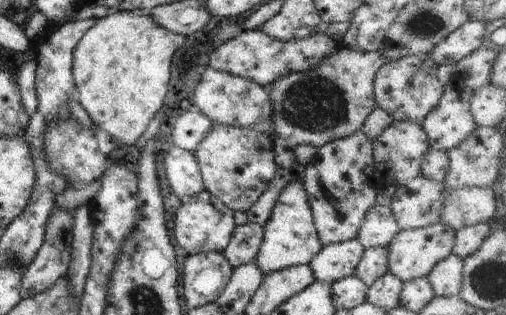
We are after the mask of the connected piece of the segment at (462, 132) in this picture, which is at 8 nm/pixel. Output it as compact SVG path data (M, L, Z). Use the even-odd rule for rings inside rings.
M451 80L445 84L438 106L421 122L430 149L450 152L463 140L467 140L476 128L471 115L473 89L463 86L463 82Z

